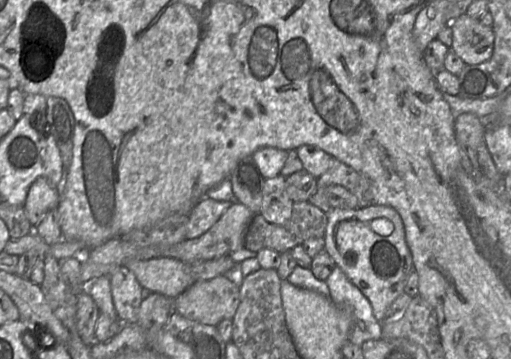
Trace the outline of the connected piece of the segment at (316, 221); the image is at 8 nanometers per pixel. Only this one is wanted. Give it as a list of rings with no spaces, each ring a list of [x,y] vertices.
[[[309,201],[294,202],[290,219],[283,225],[269,223],[261,214],[255,214],[245,237],[244,250],[258,252],[270,248],[279,253],[289,251],[295,246],[303,245],[310,238],[322,238],[328,223],[328,213],[314,206]]]

